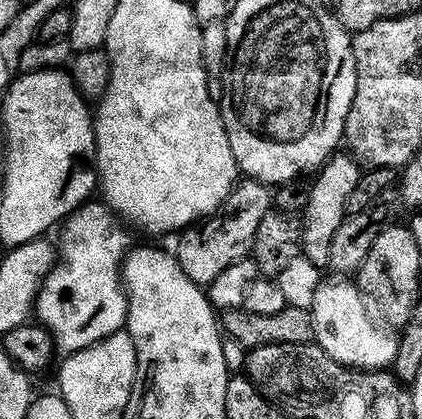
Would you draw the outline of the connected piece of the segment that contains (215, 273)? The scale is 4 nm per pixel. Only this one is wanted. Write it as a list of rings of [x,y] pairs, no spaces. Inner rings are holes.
[[[251,178],[238,182],[225,198],[223,211],[226,215],[214,213],[204,221],[184,228],[176,236],[175,254],[183,273],[199,285],[213,283],[227,265],[235,265],[235,261],[246,258],[252,252],[259,223],[273,206],[274,192],[266,184]]]

